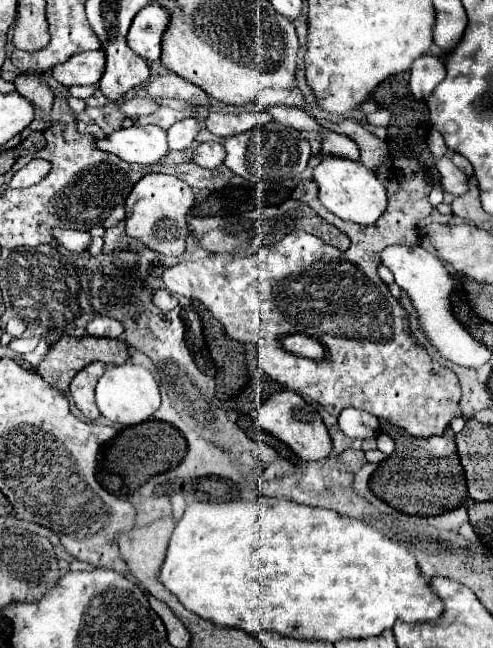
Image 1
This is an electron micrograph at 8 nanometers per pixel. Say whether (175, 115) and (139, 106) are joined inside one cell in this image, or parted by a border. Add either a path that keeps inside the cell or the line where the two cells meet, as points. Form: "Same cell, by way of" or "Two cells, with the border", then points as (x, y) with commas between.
Two cells, with the border (135, 120), (139, 119), (140, 117), (151, 115), (153, 112), (156, 112), (157, 108), (160, 108), (162, 104)

